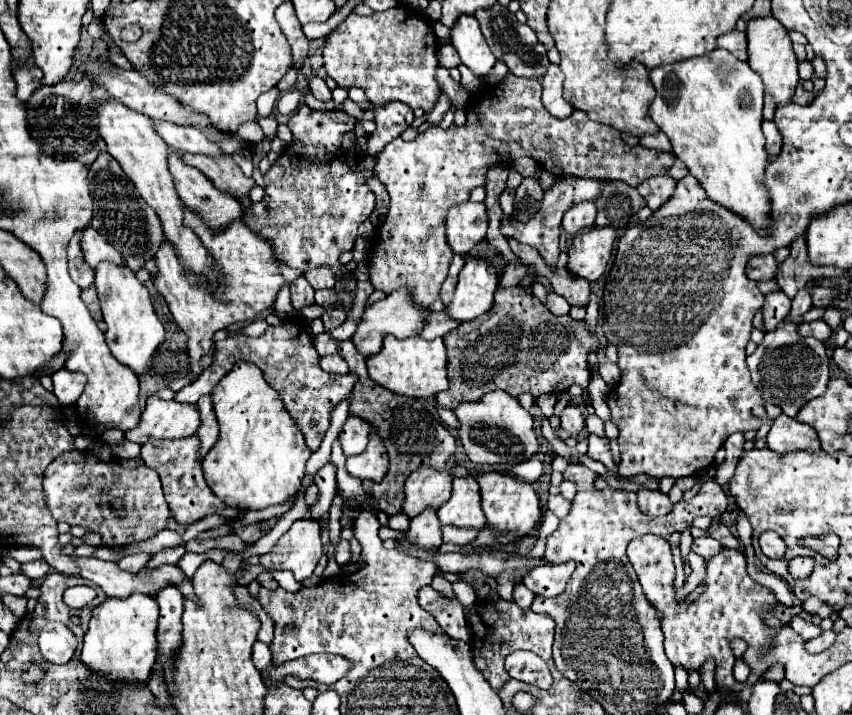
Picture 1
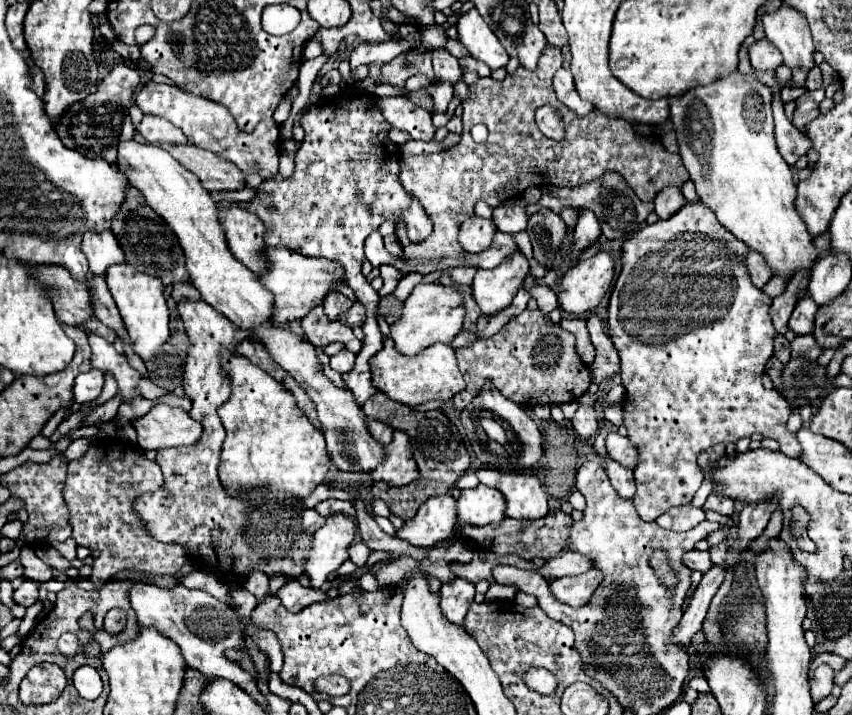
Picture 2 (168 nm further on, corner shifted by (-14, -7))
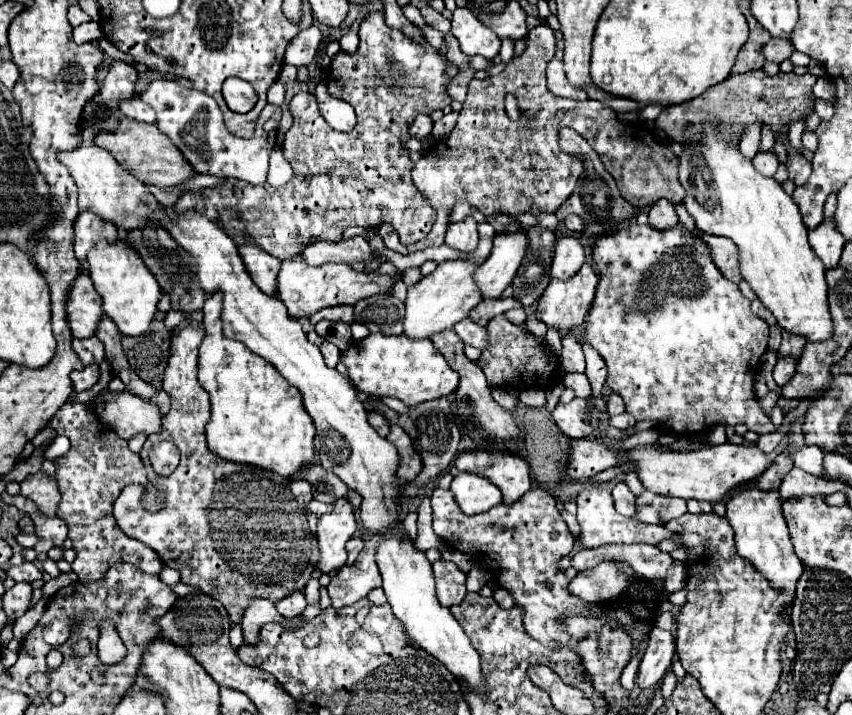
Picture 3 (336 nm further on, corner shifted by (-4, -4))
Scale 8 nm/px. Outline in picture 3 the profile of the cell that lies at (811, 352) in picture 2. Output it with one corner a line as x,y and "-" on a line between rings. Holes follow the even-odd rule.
779,357
777,359
777,365
773,369
773,377
775,377
775,383
779,387
783,387
791,377
793,373
797,371
797,359
795,357

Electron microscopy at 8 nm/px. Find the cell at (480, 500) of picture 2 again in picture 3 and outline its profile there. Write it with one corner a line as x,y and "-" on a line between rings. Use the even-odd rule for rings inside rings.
459,473
451,483
451,493
465,515
485,513
501,503
501,491
473,473

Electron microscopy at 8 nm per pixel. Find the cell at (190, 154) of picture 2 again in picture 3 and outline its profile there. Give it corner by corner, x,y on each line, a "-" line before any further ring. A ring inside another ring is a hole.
121,115
119,129
115,133
101,131
101,135
97,135
95,139
95,145
107,149
129,173
133,173
143,183
153,183
157,187
173,187
197,175
193,165
183,157
183,153
165,133
161,133
155,125
137,123
135,119
129,119
125,115

